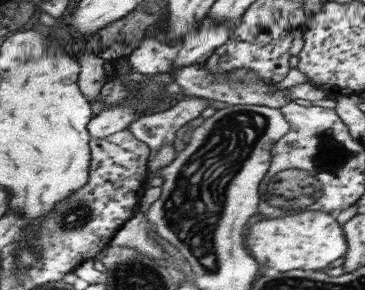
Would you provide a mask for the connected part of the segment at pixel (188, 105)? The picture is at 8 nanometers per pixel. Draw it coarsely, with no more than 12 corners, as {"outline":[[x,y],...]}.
{"outline":[[208,98],[179,99],[128,128],[152,150],[148,177],[172,164],[177,131],[201,117]]}

